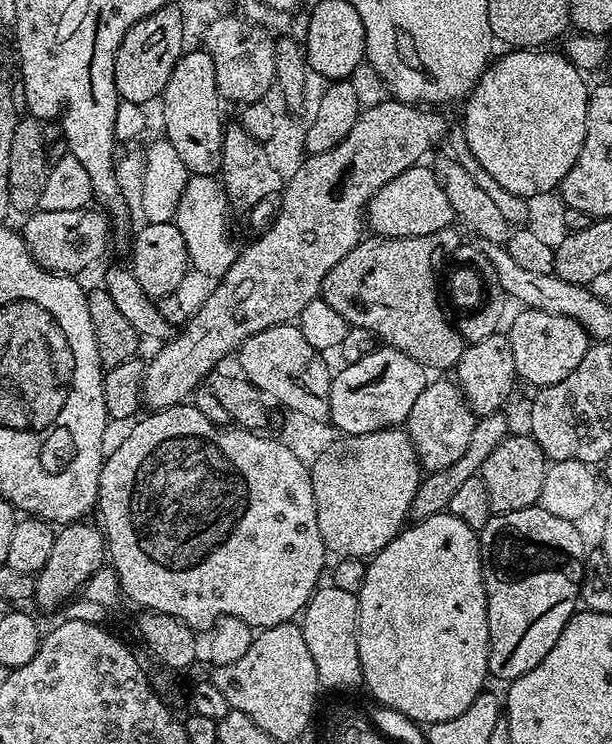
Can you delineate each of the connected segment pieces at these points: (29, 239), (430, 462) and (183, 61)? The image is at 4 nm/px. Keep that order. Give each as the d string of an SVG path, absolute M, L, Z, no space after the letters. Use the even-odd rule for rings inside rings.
M87 206L76 210L39 210L31 213L22 227L24 245L29 254L47 272L61 274L80 274L84 272L108 248L107 212L96 206Z
M433 379L428 383L422 394L418 394L414 410L410 410L406 421L406 431L425 473L437 472L458 462L458 458L466 454L466 446L470 446L470 438L476 429L478 417L466 403L465 393L459 384L448 380Z
M203 50L185 51L166 82L162 97L163 135L178 150L178 158L187 166L192 176L216 176L222 162L225 121L220 121L220 91L216 85L214 62Z

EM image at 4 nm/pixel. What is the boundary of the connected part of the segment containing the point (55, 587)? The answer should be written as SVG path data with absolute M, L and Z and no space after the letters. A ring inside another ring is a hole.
M88 523L65 524L56 532L54 547L50 549L50 559L46 561L46 566L42 566L42 570L35 575L34 604L37 604L38 607L59 609L61 605L71 601L83 589L86 581L98 569L105 567L106 541L103 531L95 523L93 523L94 525Z

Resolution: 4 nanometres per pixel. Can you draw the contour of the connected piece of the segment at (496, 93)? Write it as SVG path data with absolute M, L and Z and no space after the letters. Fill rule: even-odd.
M508 50L505 56L493 59L485 68L484 73L480 75L480 81L473 86L471 92L468 93L463 101L464 119L462 125L466 142L470 144L470 149L474 152L474 156L478 158L478 162L482 164L483 169L487 171L495 179L500 182L506 190L511 194L529 198L532 195L542 194L544 191L555 192L560 187L562 178L566 178L566 174L570 174L570 166L574 166L574 162L578 162L578 154L582 150L582 142L586 138L586 110L588 109L589 85L584 85L585 77L580 69L573 66L571 60L559 51L548 52L552 50Z

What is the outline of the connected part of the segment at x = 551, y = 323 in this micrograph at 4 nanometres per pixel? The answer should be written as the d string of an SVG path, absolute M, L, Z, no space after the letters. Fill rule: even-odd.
M520 310L512 329L507 329L510 338L510 350L514 350L514 366L517 377L525 385L543 386L562 382L570 370L582 362L590 346L590 335L574 317L562 317L558 314L543 313L542 310Z

